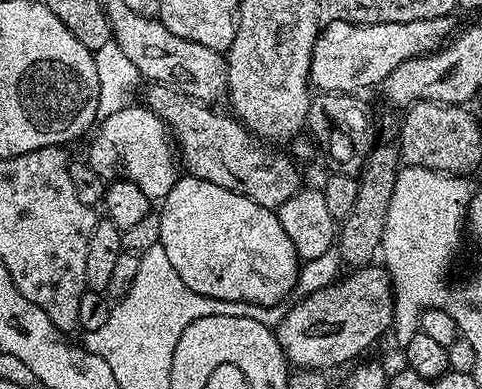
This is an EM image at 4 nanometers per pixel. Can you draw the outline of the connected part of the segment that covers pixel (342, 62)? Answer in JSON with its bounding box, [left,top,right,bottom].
[311,17,452,94]

